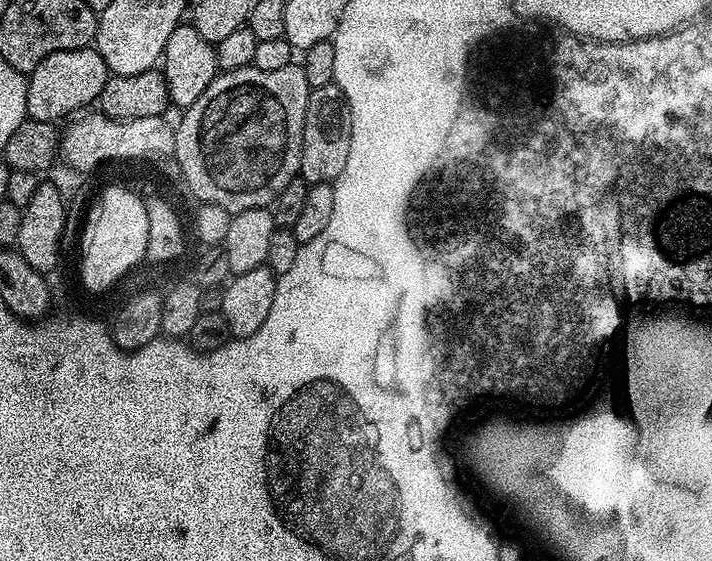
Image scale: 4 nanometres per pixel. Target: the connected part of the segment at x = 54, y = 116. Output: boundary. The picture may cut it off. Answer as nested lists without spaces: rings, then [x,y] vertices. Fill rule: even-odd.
[[[92,46],[78,50],[58,50],[58,54],[42,58],[42,62],[38,62],[36,69],[27,77],[28,116],[34,120],[60,122],[63,116],[71,117],[84,110],[79,108],[84,108],[87,104],[95,105],[109,75],[102,54]]]

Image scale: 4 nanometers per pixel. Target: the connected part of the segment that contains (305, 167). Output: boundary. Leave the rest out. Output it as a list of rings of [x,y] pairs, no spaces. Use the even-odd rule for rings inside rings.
[[[334,82],[311,89],[306,102],[298,176],[309,186],[332,184],[340,177],[342,170],[346,170],[346,158],[350,158],[351,141],[352,111],[343,90]]]

